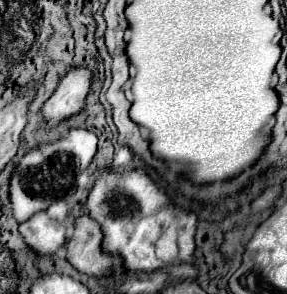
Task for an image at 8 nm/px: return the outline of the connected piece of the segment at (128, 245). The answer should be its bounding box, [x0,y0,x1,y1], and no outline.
[87,169,197,273]

